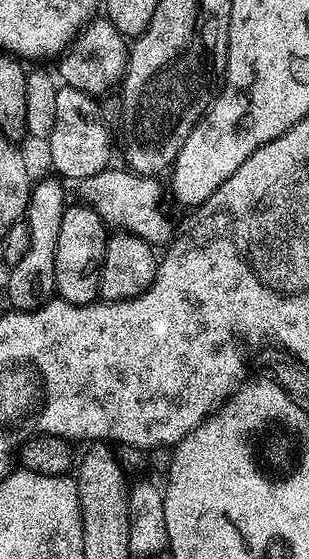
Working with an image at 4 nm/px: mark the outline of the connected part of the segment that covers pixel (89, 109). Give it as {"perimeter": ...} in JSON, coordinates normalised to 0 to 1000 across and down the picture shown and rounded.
{"perimeter":[[[214,152],[188,159],[178,172],[178,229],[165,229],[152,261],[159,261],[159,283],[201,320],[291,318],[333,308],[356,295],[353,233],[340,227],[337,216],[343,218],[343,213],[304,170],[272,168]]]}

